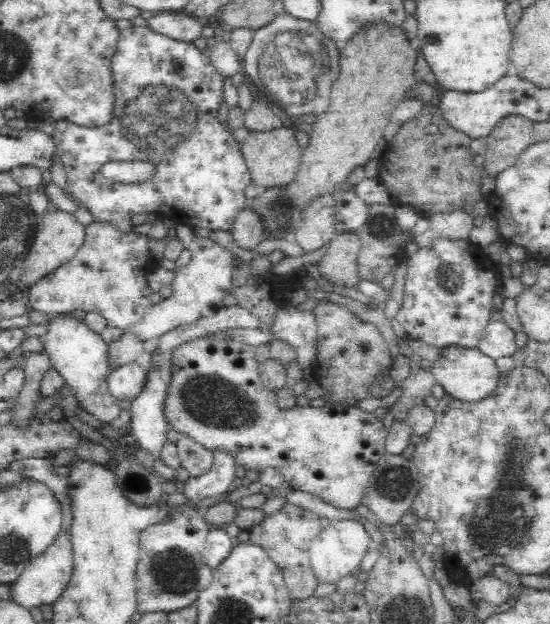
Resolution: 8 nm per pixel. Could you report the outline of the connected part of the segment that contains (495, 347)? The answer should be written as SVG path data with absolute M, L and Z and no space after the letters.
M492 320L486 325L477 347L493 359L512 356L517 352L514 336L515 332L505 322Z

